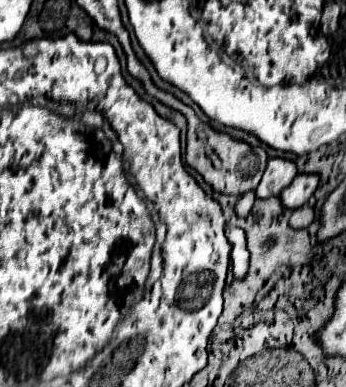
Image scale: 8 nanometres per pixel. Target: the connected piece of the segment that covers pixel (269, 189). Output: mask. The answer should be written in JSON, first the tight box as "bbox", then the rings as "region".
{"bbox":[255,159,297,199],"region":[[[269,159],[267,169],[263,173],[263,179],[259,183],[259,187],[255,189],[255,195],[259,199],[267,199],[267,197],[277,197],[297,175],[297,167],[293,161],[287,159]]]}

